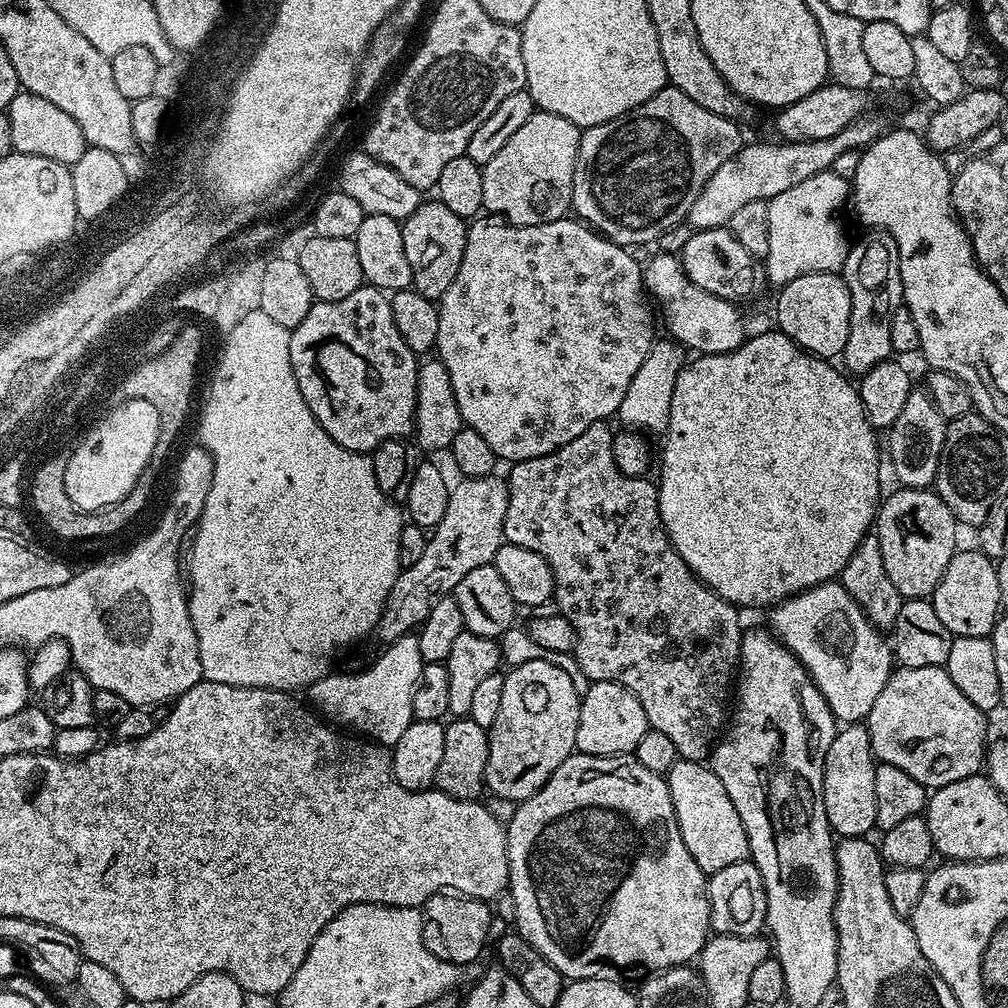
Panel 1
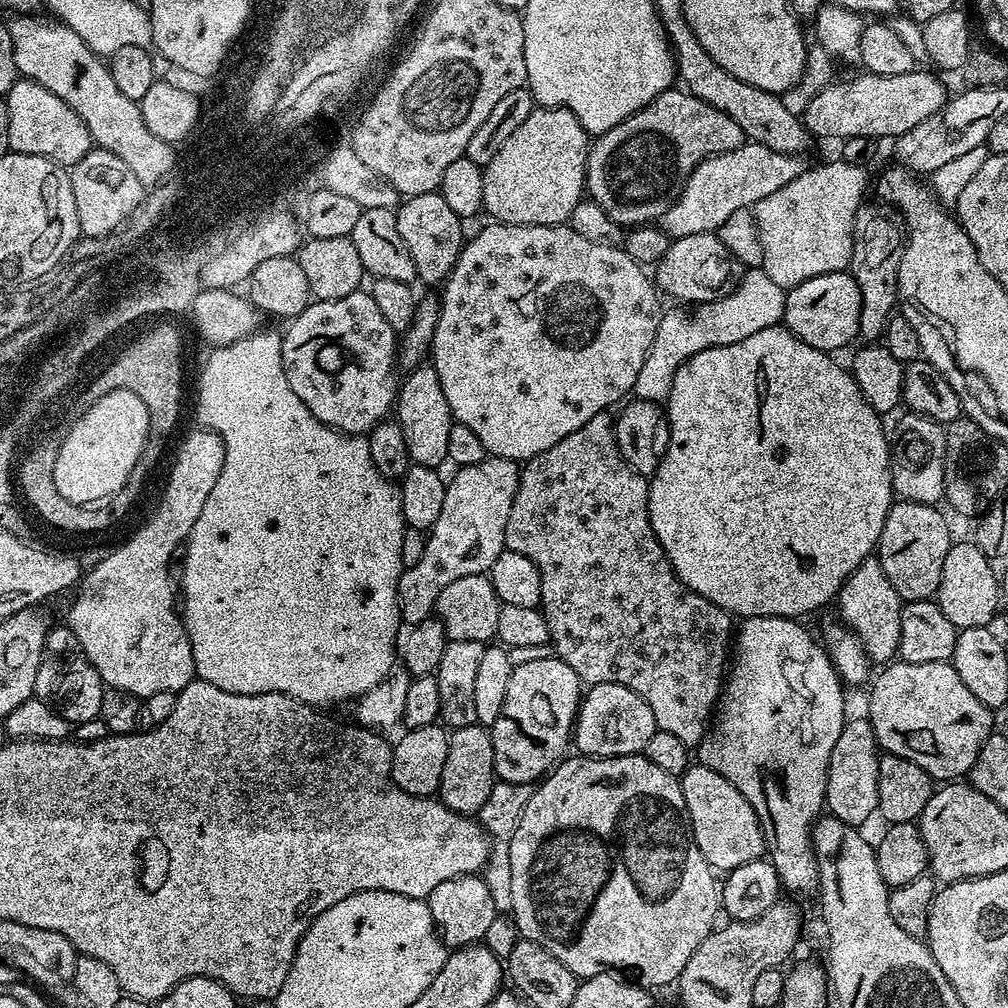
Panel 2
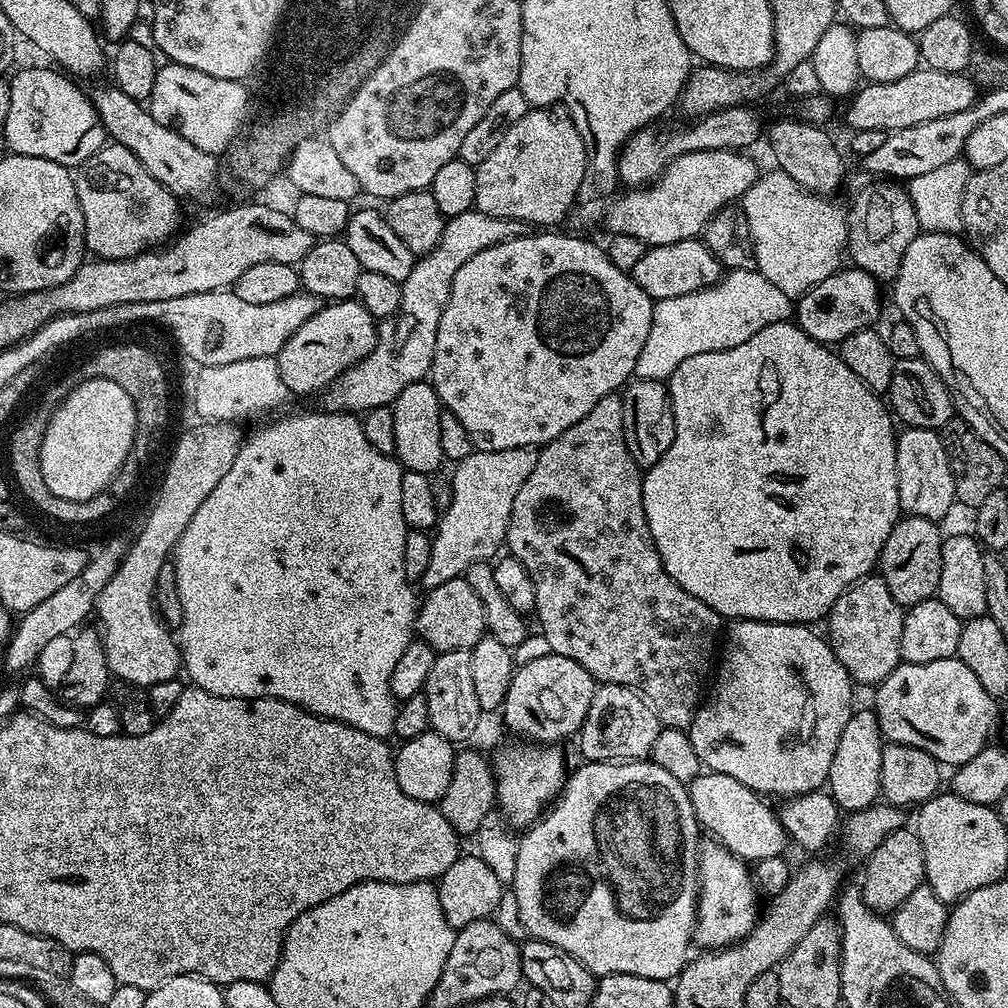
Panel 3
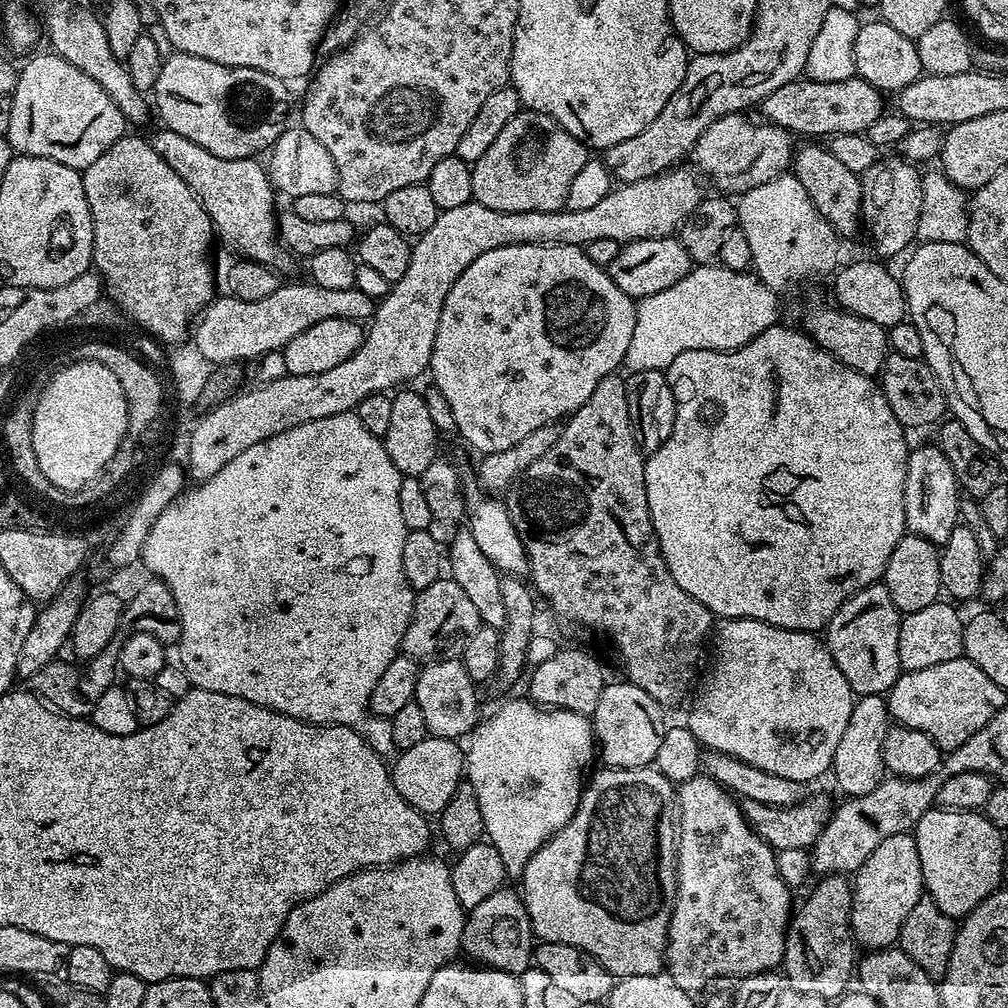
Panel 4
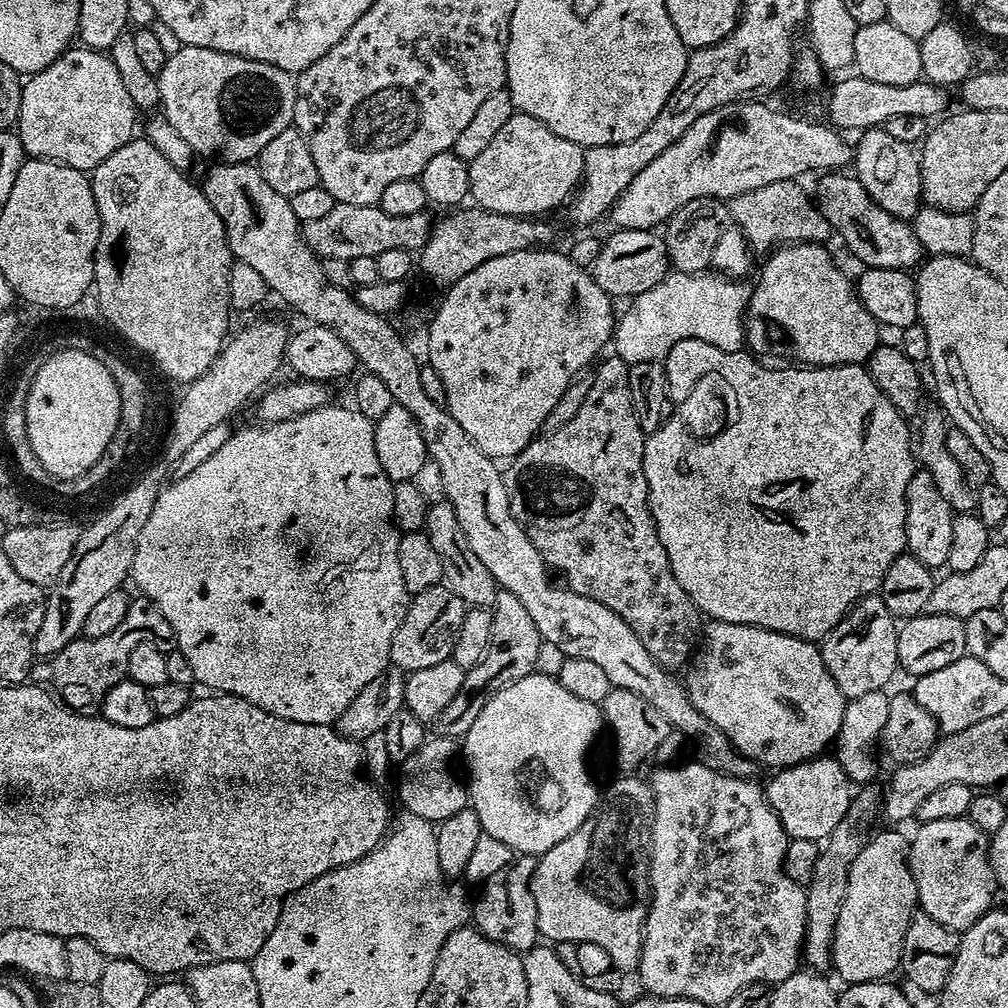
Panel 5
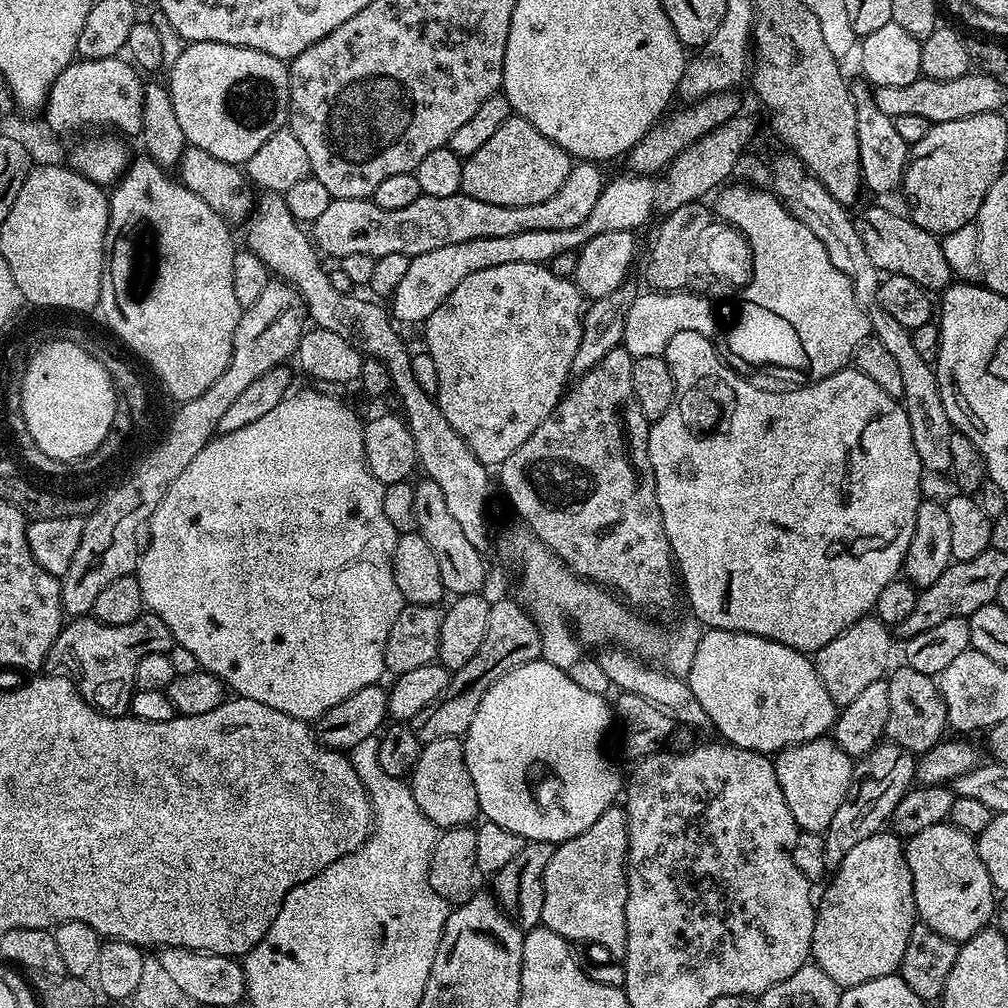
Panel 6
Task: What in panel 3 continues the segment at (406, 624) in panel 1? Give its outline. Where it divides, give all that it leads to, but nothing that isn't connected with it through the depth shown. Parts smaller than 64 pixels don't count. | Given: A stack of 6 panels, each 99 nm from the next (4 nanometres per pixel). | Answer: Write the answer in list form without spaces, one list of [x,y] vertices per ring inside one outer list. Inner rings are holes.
[[[531,448],[473,450],[453,467],[456,469],[452,472],[452,497],[448,500],[448,509],[439,513],[432,536],[430,566],[426,566],[426,574],[419,581],[425,589],[437,588],[442,582],[464,576],[471,564],[491,561],[501,551],[499,548],[508,534],[510,510],[514,510],[514,497],[534,471],[536,457]]]

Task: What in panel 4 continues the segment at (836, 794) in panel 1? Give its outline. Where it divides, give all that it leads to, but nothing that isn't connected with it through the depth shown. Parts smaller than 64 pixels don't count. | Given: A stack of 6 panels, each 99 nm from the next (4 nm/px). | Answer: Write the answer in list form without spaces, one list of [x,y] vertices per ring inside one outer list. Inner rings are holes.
[[[862,696],[853,703],[850,722],[846,722],[838,750],[834,750],[834,762],[830,769],[831,775],[836,775],[836,784],[845,792],[845,797],[870,794],[870,790],[885,779],[884,739],[889,727],[888,702],[884,696]]]

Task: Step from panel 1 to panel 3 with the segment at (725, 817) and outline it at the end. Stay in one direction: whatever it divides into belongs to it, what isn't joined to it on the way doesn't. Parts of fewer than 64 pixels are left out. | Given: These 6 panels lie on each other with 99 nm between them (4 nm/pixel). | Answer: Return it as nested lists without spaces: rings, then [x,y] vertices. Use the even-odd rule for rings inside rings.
[[[705,771],[698,778],[694,778],[691,784],[687,785],[687,789],[688,796],[694,806],[696,820],[700,823],[701,829],[715,837],[724,847],[729,848],[737,858],[745,862],[755,862],[762,858],[785,855],[784,847],[789,847],[790,841],[779,815],[774,811],[774,808],[768,805],[771,803],[765,802],[757,793],[742,786],[742,782],[738,782],[738,778],[730,778],[730,774]]]

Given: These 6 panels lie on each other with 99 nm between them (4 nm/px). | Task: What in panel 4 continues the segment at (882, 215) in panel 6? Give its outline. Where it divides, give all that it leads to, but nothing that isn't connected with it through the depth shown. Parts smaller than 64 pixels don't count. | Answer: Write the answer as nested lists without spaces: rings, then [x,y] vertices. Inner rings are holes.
[[[808,142],[805,148],[797,147],[794,152],[791,171],[802,182],[806,194],[810,194],[810,202],[830,222],[837,236],[847,238],[856,231],[861,231],[862,217],[860,215],[860,193],[862,180],[857,173],[850,171],[844,163],[838,162],[834,154],[820,142]]]

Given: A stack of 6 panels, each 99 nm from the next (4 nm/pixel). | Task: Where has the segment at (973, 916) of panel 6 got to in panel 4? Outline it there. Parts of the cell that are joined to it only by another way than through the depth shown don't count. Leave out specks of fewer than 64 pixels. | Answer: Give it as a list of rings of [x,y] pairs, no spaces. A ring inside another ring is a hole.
[[[934,806],[926,814],[922,814],[922,818],[918,818],[914,829],[916,838],[916,845],[918,846],[918,862],[922,866],[922,878],[924,879],[924,890],[927,899],[932,900],[938,906],[938,910],[942,910],[942,914],[953,918],[963,918],[969,916],[974,909],[980,905],[984,899],[992,895],[1001,887],[1000,879],[1004,876],[1004,840],[1002,837],[1001,829],[995,828],[987,818],[984,817],[983,811],[978,812],[955,812],[949,808],[942,808]]]

